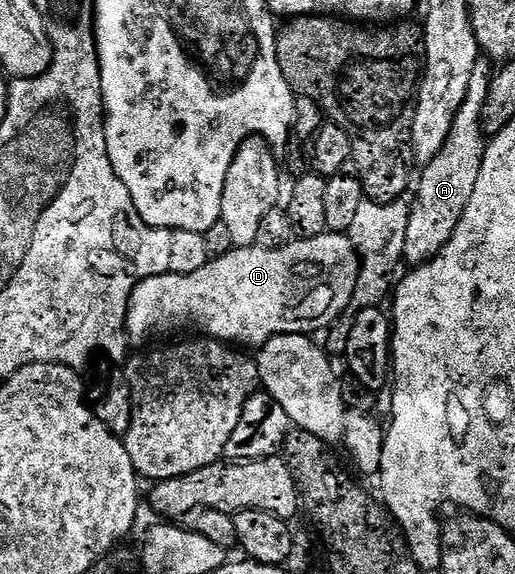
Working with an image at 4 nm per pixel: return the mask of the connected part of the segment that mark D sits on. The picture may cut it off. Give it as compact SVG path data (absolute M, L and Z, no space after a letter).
M326 231L317 237L293 239L281 249L232 247L229 250L221 257L213 256L202 271L194 271L190 275L169 271L138 282L128 300L124 324L129 342L133 346L144 347L151 337L184 333L180 335L203 335L240 347L259 347L287 333L316 335L319 329L327 330L340 320L354 295L360 274L360 257L356 253L356 246L342 233Z

